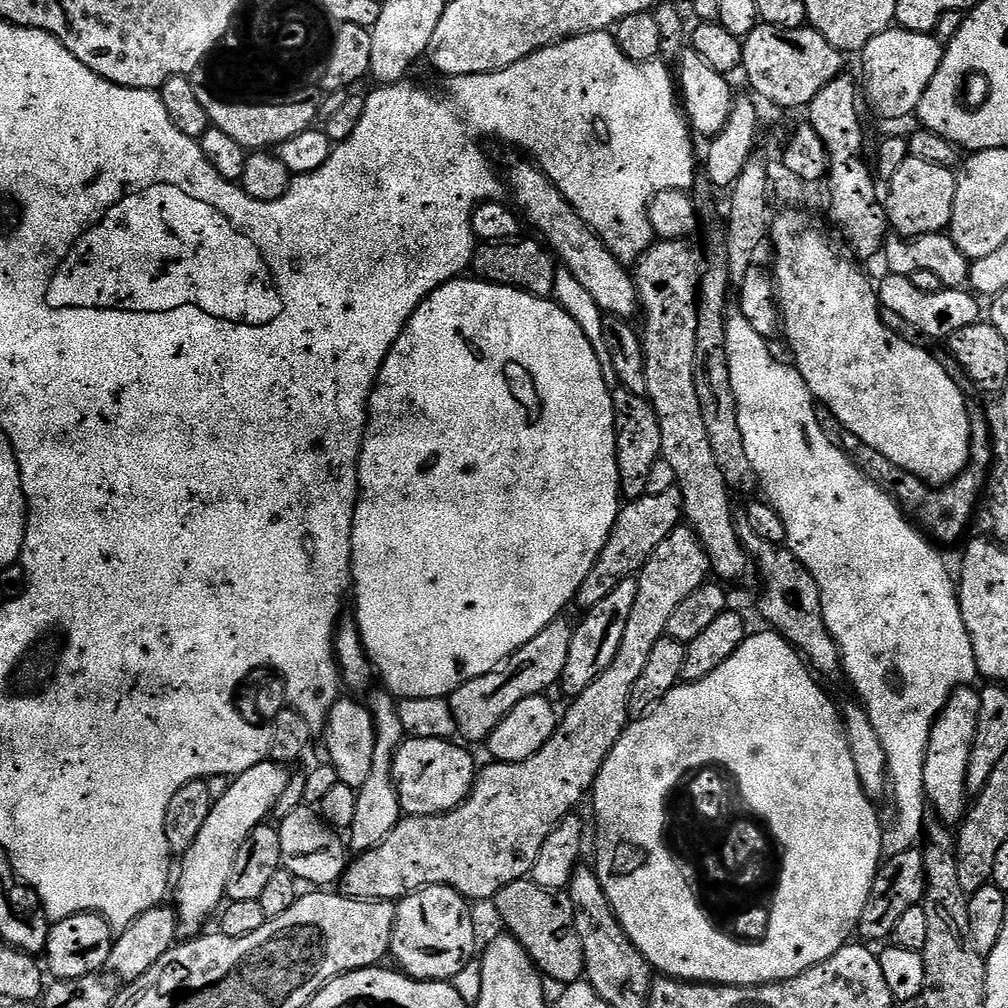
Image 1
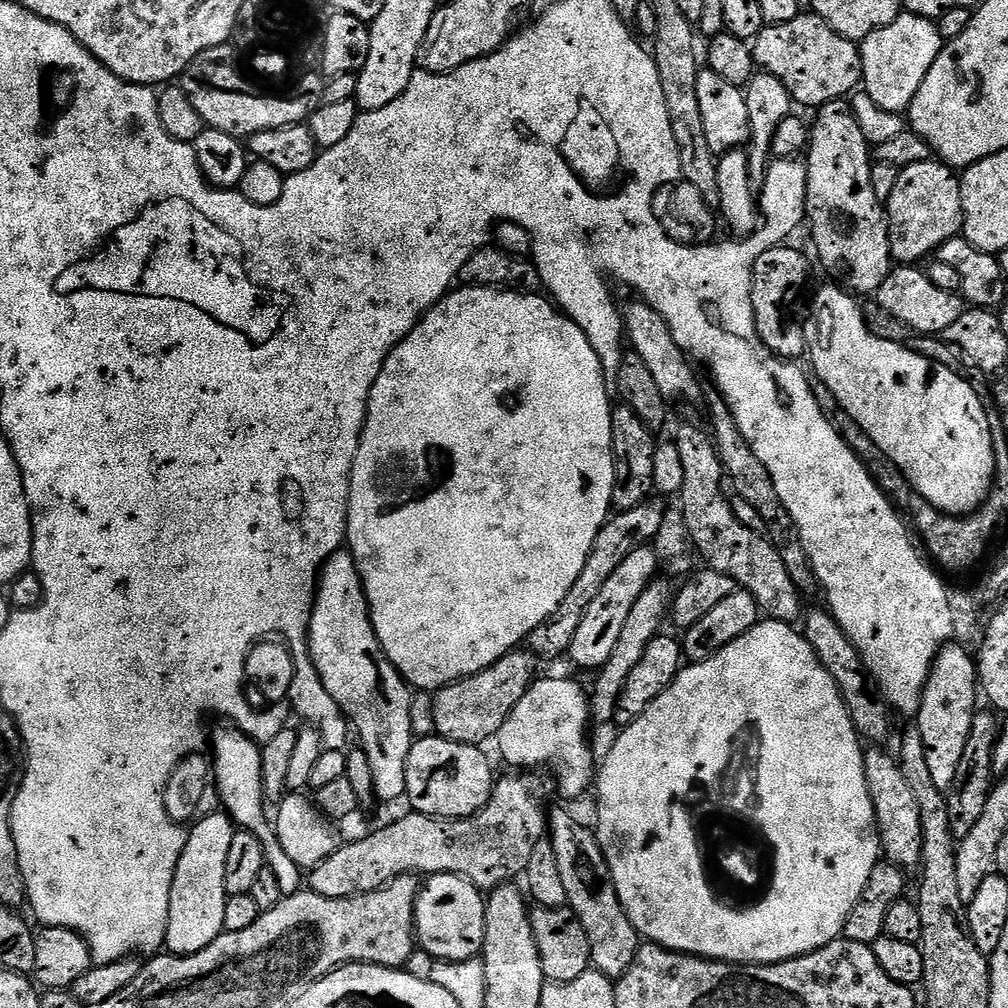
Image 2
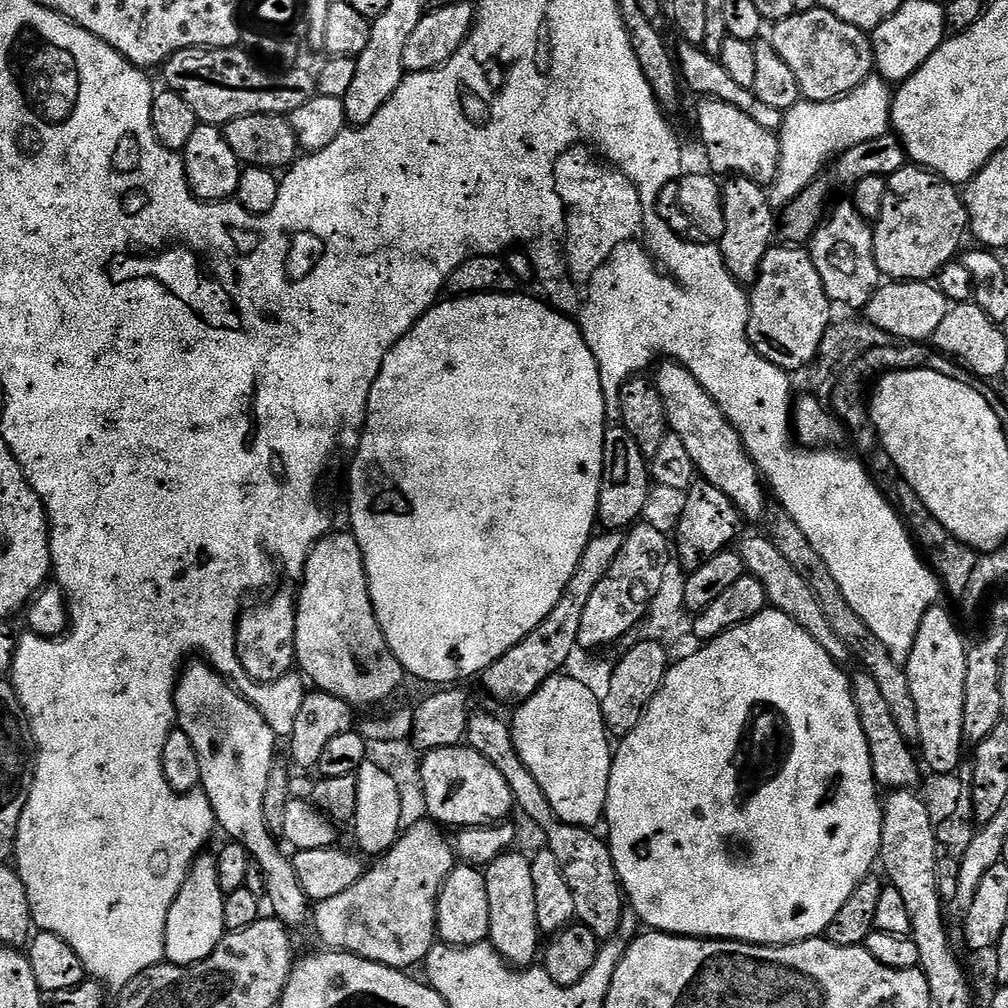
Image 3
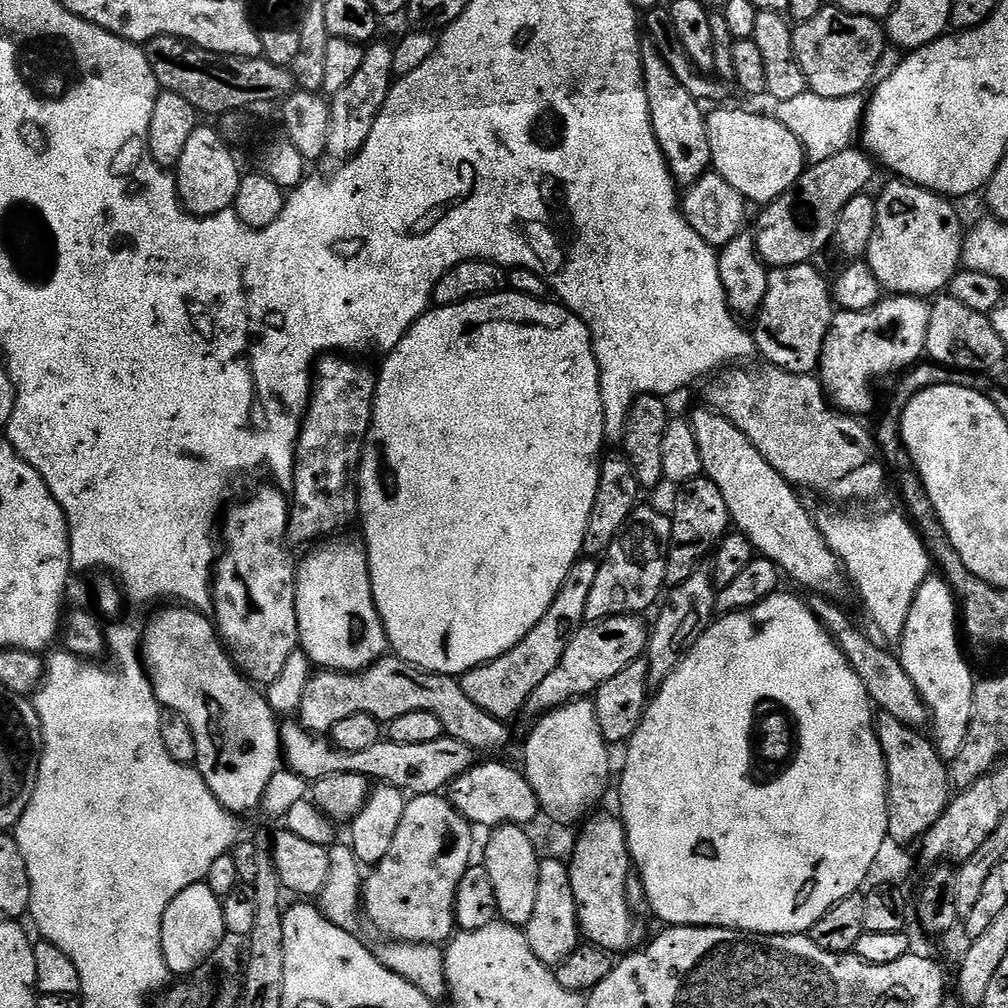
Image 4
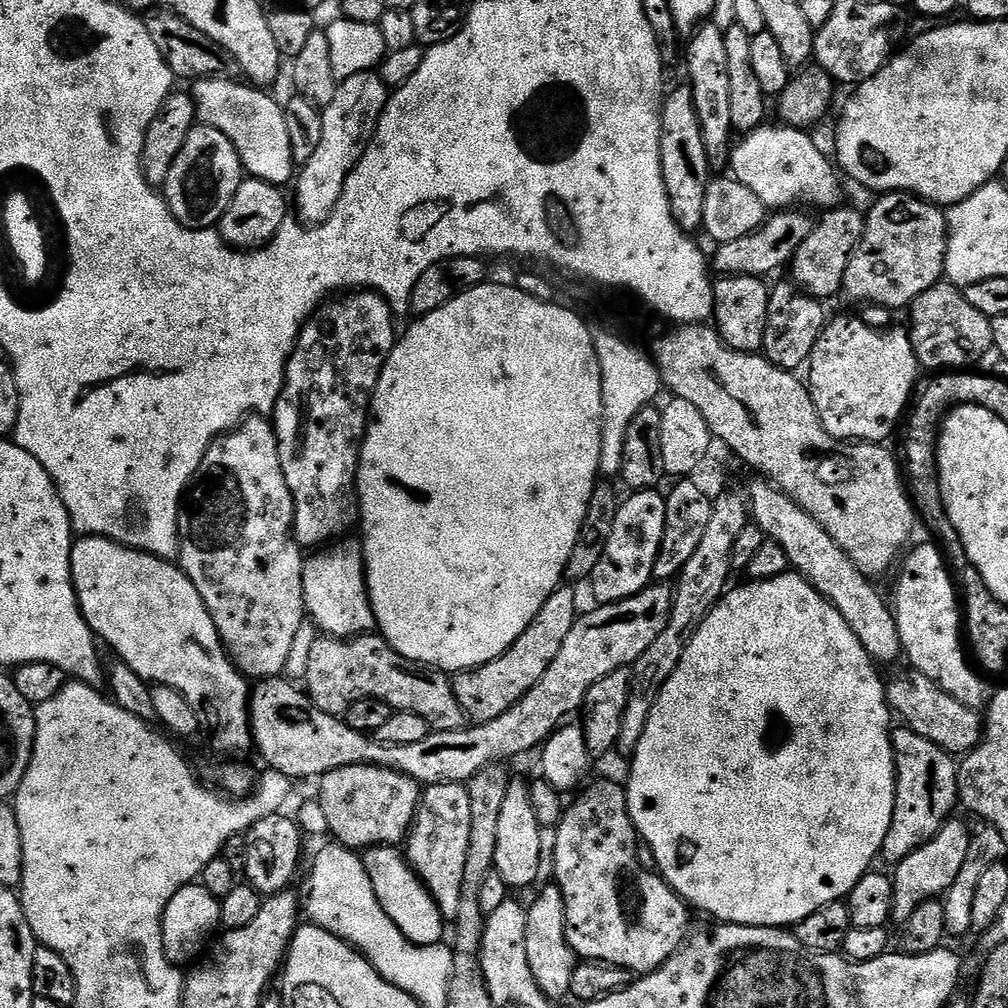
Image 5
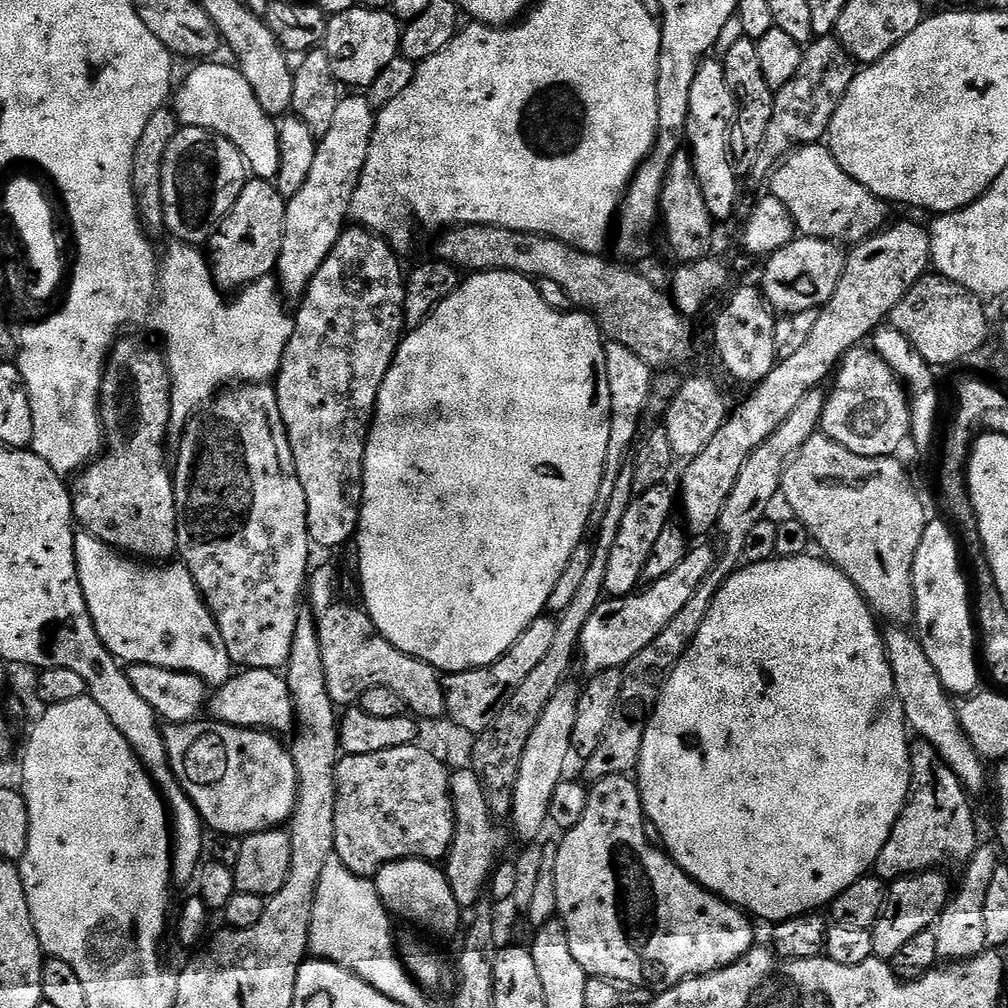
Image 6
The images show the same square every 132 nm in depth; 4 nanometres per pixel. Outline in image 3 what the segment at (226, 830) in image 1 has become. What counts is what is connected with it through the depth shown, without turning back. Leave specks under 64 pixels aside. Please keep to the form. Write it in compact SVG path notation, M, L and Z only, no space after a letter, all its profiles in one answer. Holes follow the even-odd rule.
M201 854L197 856L192 868L188 871L182 890L178 890L178 898L170 906L170 914L166 918L166 938L164 939L164 960L170 964L197 964L205 960L218 946L218 942L226 934L224 927L224 898L226 893L218 886L218 866L215 855Z

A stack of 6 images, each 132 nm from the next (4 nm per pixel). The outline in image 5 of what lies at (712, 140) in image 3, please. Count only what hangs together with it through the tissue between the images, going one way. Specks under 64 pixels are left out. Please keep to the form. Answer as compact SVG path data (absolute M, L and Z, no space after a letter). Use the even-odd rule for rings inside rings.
M756 126L744 141L730 152L731 175L739 184L754 190L765 209L788 210L801 200L819 210L835 208L841 203L840 180L835 163L811 140L807 131L779 126Z

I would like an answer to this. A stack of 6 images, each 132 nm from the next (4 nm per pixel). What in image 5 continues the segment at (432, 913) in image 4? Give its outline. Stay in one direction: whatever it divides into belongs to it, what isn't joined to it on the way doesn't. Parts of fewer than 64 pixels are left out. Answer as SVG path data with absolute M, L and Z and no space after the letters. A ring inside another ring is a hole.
M429 784L423 789L420 805L412 823L412 831L406 837L408 863L415 870L421 882L428 887L428 893L438 902L438 910L445 921L455 921L458 902L462 898L462 873L466 866L466 854L470 850L470 794L464 784Z

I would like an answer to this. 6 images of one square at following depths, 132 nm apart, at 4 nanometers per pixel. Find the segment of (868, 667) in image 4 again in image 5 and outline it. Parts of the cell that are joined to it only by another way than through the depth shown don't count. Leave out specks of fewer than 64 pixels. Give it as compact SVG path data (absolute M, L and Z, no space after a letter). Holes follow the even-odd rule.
M908 670L905 676L889 679L886 691L889 708L899 719L900 716L904 719L901 721L907 728L914 730L914 734L922 734L922 738L930 738L934 746L946 750L954 758L962 758L980 745L980 737L984 734L981 713L977 709L958 702L958 698L946 694L942 686L938 686L921 672Z

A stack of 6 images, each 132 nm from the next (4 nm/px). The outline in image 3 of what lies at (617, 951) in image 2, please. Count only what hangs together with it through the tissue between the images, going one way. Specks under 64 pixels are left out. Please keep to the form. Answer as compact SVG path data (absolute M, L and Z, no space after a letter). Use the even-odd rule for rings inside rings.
M473 711L468 718L468 735L466 737L467 747L473 748L478 754L486 757L494 766L498 766L498 770L502 770L502 778L506 778L506 782L512 791L512 798L517 809L520 808L544 831L546 839L546 847L552 851L554 858L558 858L558 862L562 866L562 874L566 878L566 883L570 885L570 890L574 894L574 910L576 911L576 920L586 925L590 930L594 930L594 934L602 942L611 940L620 932L620 923L626 911L626 897L624 890L620 886L620 879L616 873L616 867L612 861L612 851L603 839L600 840L597 834L590 828L579 828L573 824L564 824L554 814L554 810L550 806L546 793L542 790L542 786L538 786L534 774L530 774L530 770L526 770L526 766L522 762L522 758L518 754L518 750L514 746L514 738L512 737L512 729L507 719L499 720L496 716L491 716L488 712Z

